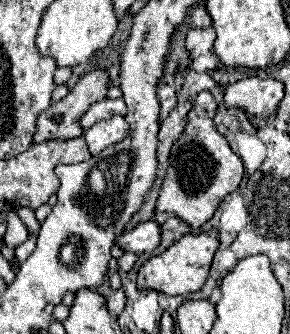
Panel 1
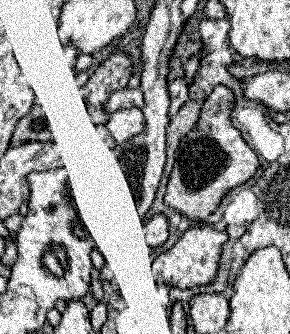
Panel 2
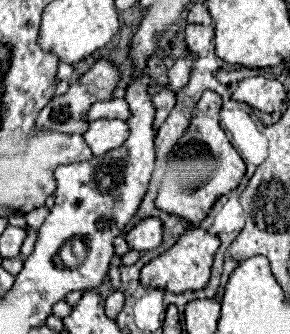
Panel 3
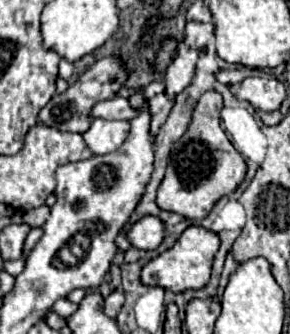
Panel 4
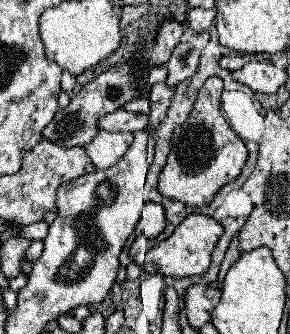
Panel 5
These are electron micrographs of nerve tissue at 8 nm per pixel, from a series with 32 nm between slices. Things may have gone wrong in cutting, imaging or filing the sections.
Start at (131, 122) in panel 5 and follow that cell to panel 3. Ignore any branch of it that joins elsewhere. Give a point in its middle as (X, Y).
(113, 109)

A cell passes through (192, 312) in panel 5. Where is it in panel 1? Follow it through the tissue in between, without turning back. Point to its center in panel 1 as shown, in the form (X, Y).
(195, 318)

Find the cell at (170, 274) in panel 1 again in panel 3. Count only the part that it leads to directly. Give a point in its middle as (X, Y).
(187, 267)

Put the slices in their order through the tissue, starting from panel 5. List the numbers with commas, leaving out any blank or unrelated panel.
5, 4, 3, 2, 1

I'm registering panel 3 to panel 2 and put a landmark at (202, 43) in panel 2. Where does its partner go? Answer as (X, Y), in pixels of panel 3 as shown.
(188, 50)

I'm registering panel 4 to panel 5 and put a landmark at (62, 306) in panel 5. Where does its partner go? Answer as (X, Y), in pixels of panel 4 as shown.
(60, 289)

